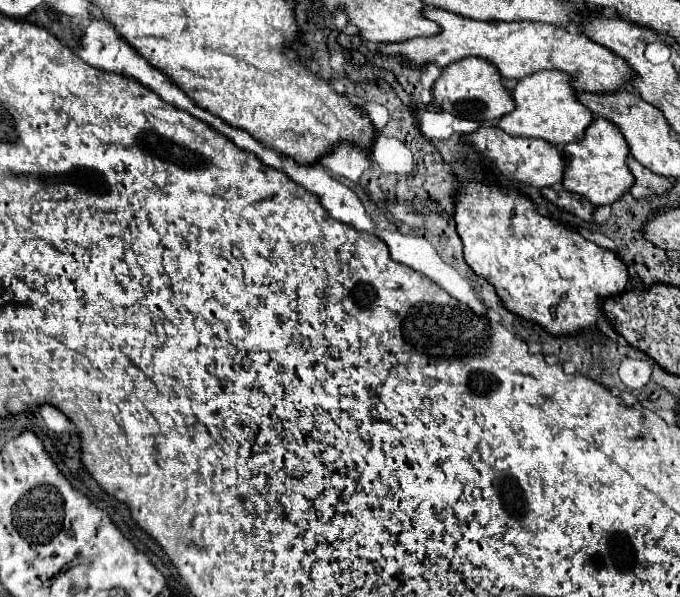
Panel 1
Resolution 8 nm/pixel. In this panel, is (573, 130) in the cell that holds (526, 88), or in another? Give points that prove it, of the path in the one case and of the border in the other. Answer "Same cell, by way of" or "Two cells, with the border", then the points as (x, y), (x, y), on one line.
Same cell, by way of (548, 114)

